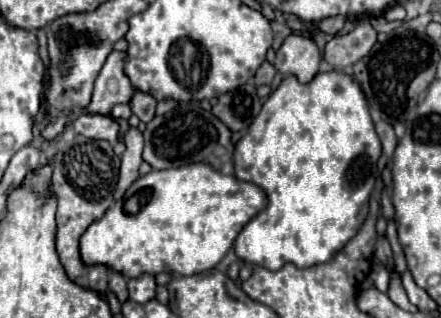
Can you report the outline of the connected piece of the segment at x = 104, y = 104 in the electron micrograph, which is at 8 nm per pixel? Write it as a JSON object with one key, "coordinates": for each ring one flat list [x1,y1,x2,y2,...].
{"coordinates":[[111,52,99,78,95,82,95,90,91,102,85,106,89,114,109,114,115,104,127,104,135,94,135,88,129,84,129,78,123,74,125,52]]}

